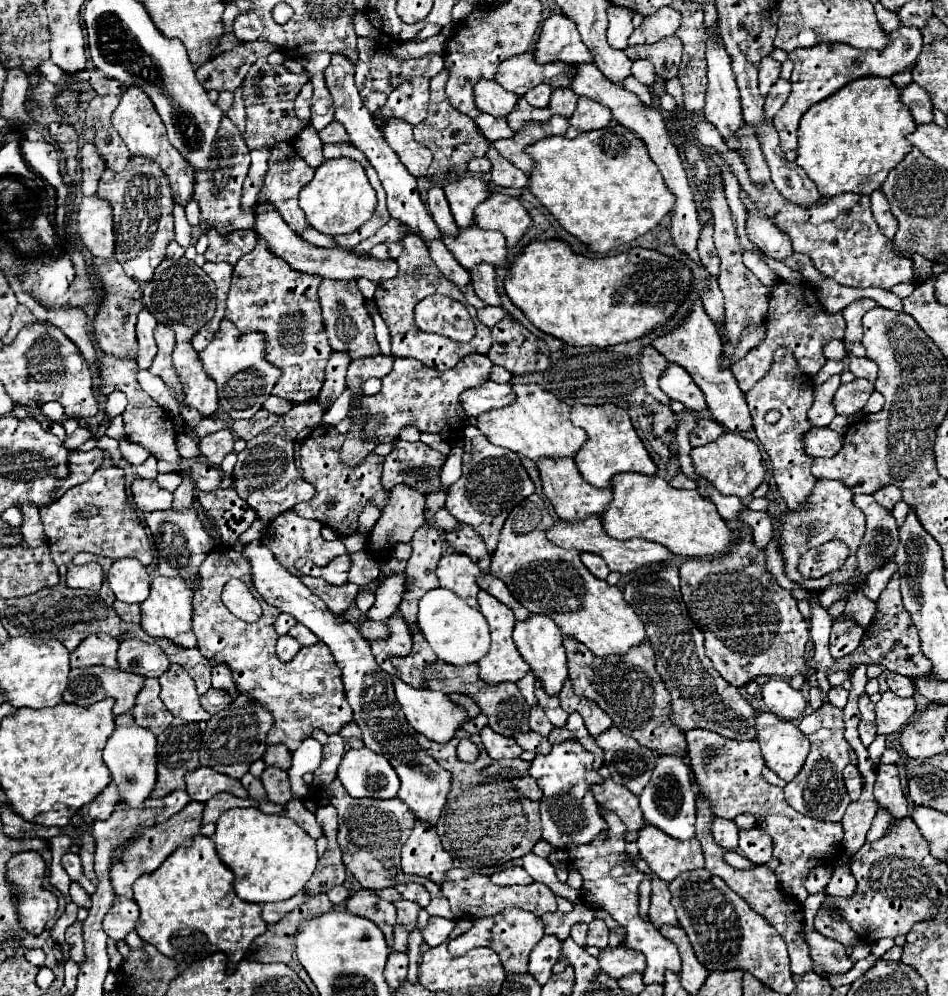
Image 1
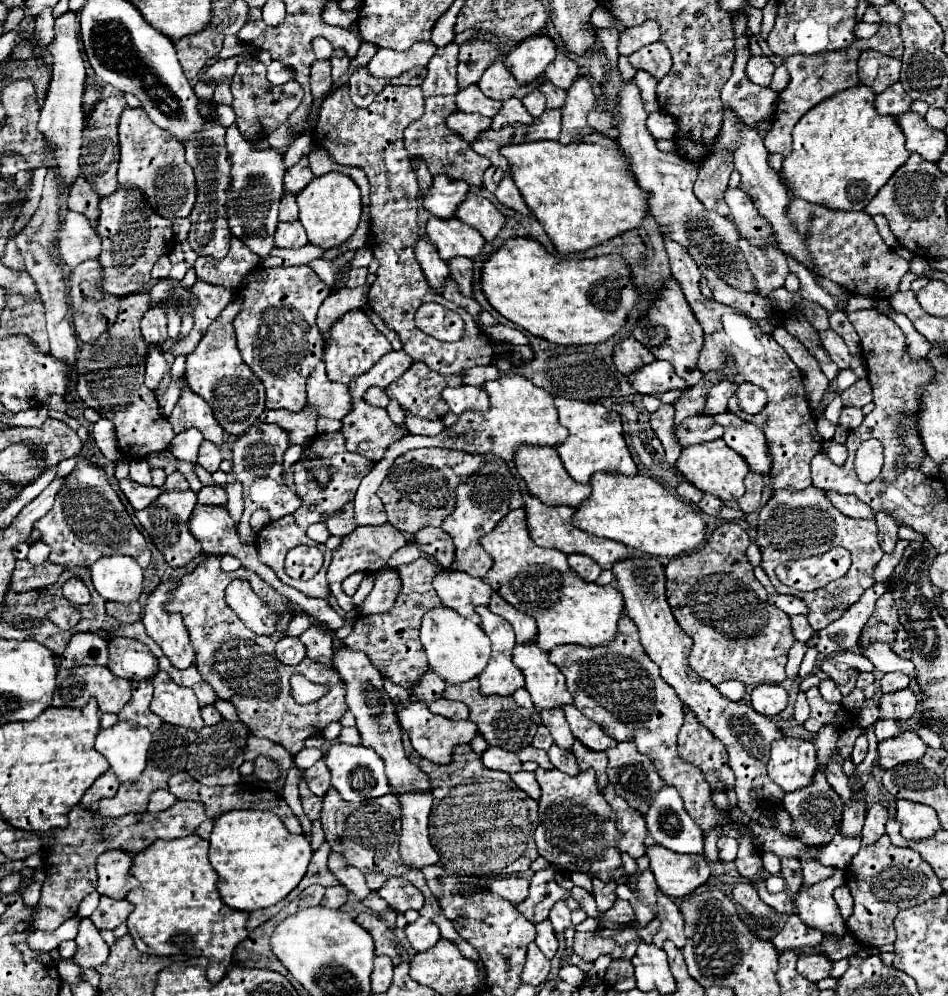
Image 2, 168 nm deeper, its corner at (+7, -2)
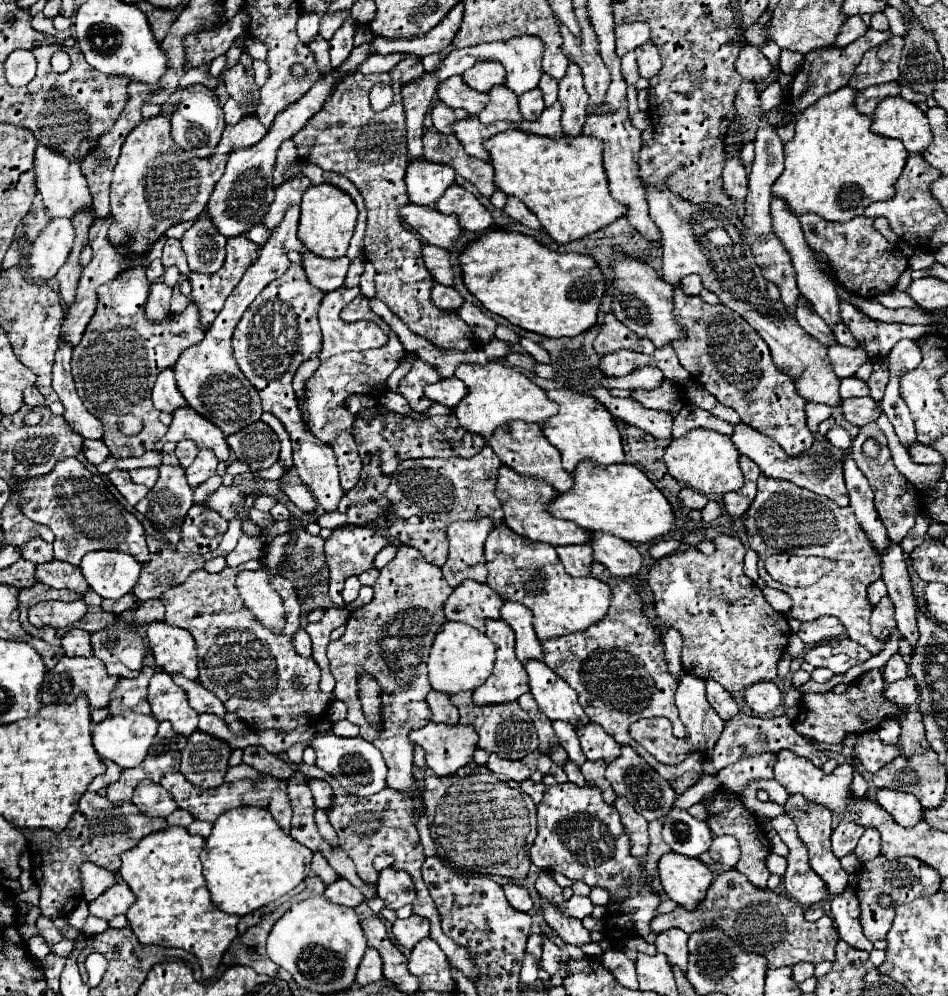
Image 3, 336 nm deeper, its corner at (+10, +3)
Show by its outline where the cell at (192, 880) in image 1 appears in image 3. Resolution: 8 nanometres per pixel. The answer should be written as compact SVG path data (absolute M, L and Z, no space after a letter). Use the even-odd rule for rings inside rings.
M169 827L165 831L143 837L137 847L121 857L119 875L131 887L137 901L129 907L127 919L135 937L145 945L181 947L199 957L203 979L211 979L221 963L223 953L239 935L239 915L227 915L211 901L205 877L201 871L199 853L205 839L191 835L183 827Z

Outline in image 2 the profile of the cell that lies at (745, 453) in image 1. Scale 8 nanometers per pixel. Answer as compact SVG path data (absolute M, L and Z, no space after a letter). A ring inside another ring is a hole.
M722 438L704 442L704 444L696 444L690 448L682 448L680 458L676 460L676 468L698 490L712 494L724 502L738 500L744 494L744 476L750 470L748 464L744 462L744 458L740 454L736 454L732 448L728 448Z

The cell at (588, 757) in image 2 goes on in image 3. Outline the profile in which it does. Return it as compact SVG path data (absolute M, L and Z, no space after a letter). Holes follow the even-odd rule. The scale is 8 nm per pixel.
M597 759L597 761L585 761L583 765L581 765L581 773L583 773L583 777L587 779L587 783L591 783L591 785L597 785L599 789L601 789L601 793L603 793L603 797L605 797L605 803L613 803L615 801L615 791L611 789L611 785L609 785L609 781L605 779L605 761L601 761L601 759Z

